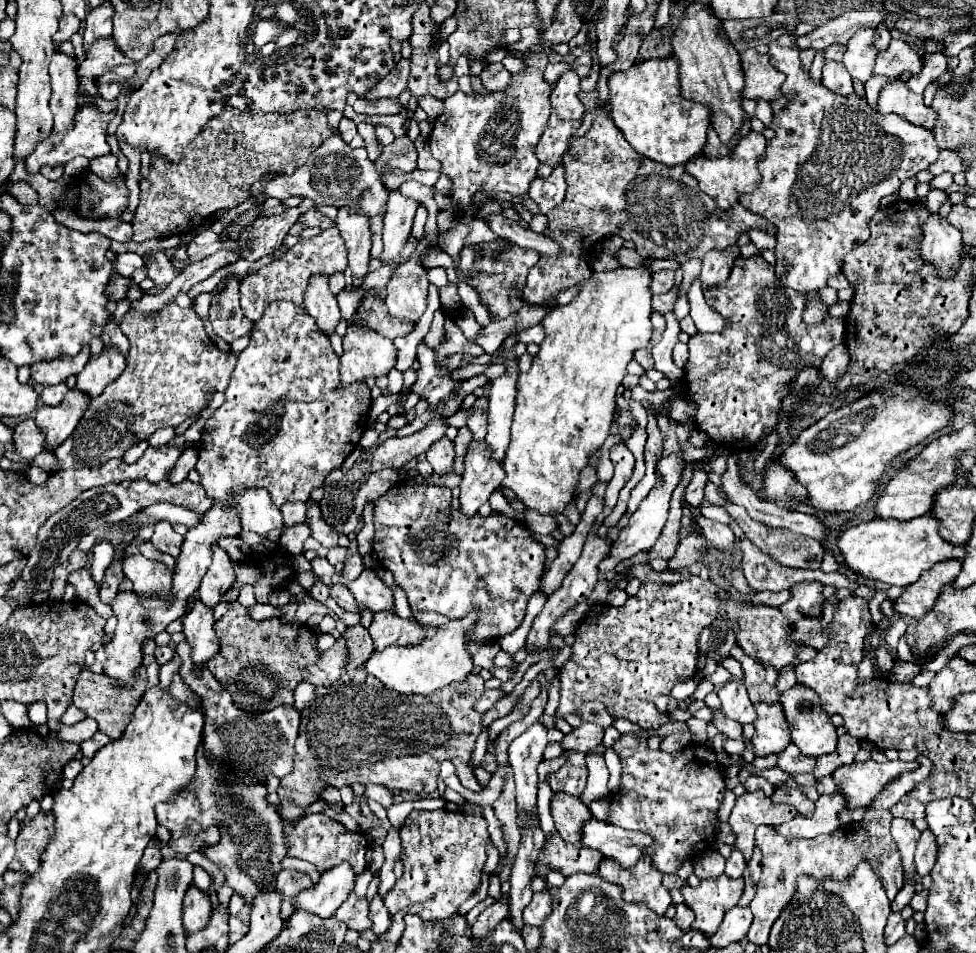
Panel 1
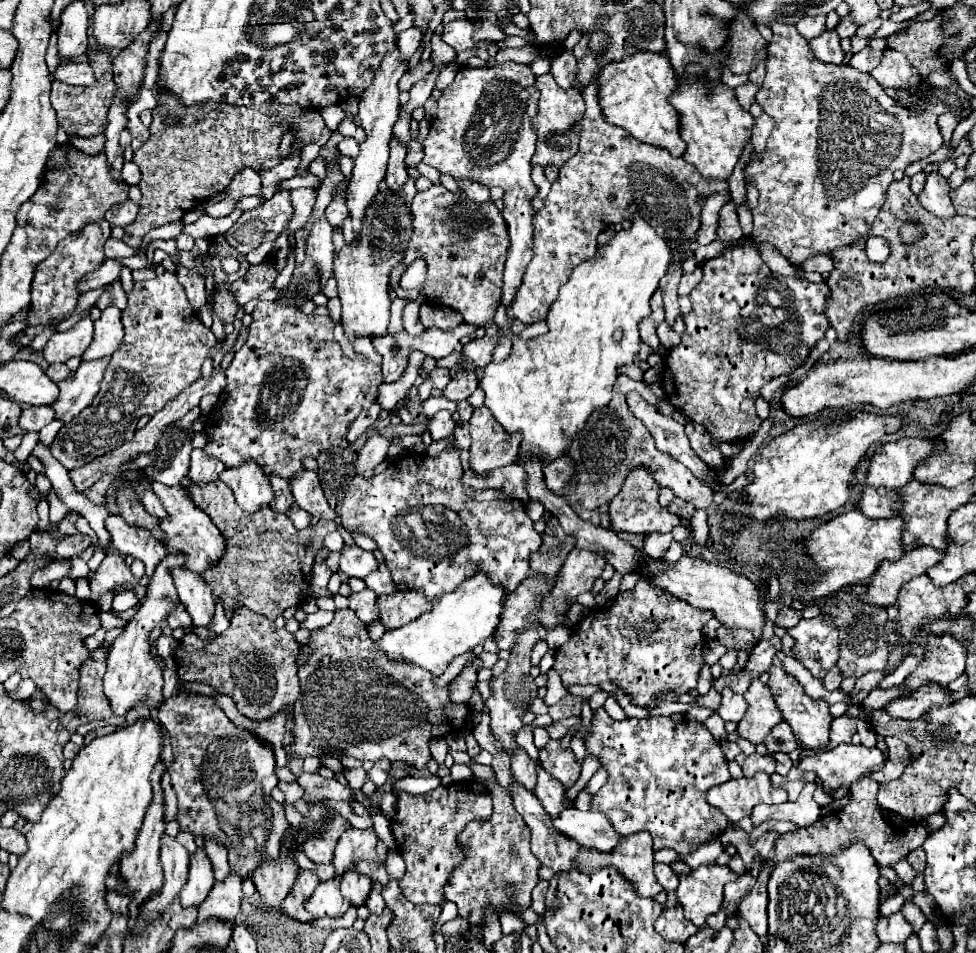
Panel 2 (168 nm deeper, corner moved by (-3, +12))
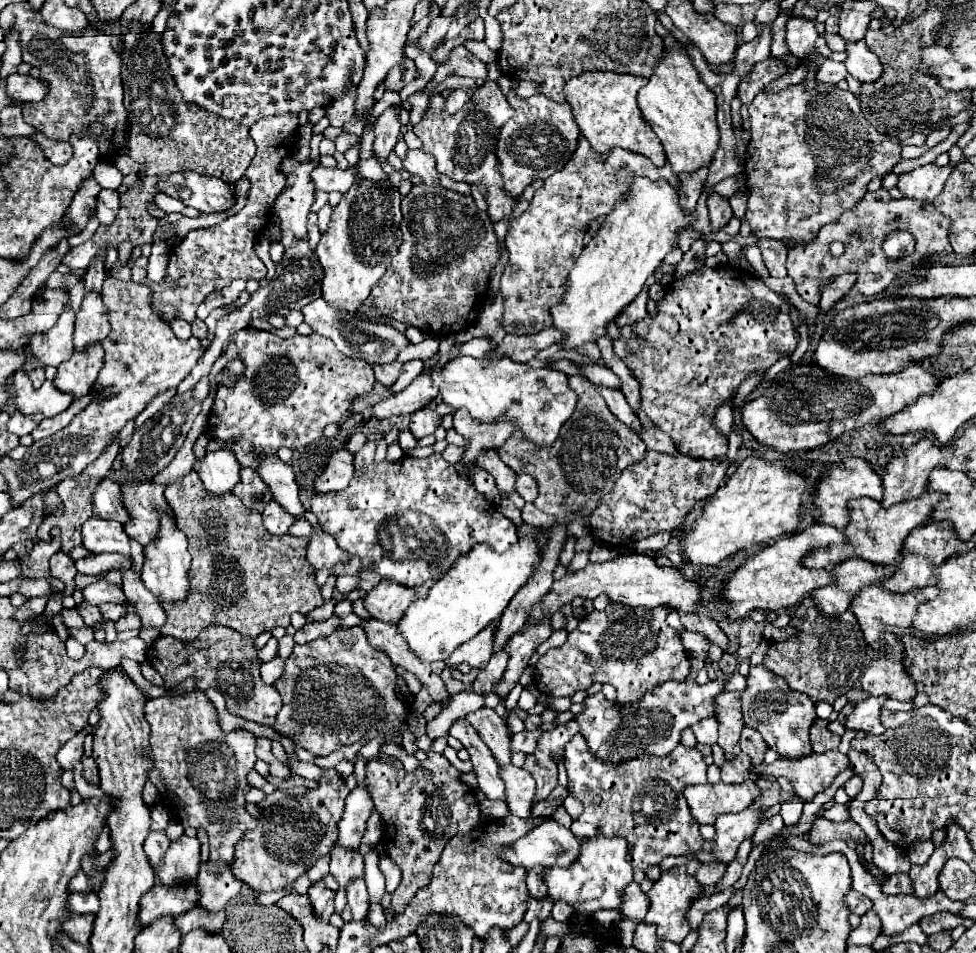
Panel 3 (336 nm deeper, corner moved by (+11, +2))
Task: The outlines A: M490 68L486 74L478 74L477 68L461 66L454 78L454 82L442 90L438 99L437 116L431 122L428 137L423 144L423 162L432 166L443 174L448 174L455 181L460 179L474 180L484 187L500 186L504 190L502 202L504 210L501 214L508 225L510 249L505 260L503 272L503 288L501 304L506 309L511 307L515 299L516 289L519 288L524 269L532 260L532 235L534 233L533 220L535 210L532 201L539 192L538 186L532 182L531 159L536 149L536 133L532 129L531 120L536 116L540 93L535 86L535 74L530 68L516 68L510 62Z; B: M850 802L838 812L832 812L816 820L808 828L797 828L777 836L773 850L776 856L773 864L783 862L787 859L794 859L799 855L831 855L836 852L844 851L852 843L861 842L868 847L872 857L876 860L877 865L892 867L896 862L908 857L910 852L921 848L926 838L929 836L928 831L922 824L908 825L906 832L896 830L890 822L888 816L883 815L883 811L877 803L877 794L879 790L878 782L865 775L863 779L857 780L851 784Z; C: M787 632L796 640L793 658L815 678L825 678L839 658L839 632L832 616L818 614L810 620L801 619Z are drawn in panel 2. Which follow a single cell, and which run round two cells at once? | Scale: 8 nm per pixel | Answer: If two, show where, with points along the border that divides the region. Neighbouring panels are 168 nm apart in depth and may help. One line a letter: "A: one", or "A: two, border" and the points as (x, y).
A: one
B: one
C: one

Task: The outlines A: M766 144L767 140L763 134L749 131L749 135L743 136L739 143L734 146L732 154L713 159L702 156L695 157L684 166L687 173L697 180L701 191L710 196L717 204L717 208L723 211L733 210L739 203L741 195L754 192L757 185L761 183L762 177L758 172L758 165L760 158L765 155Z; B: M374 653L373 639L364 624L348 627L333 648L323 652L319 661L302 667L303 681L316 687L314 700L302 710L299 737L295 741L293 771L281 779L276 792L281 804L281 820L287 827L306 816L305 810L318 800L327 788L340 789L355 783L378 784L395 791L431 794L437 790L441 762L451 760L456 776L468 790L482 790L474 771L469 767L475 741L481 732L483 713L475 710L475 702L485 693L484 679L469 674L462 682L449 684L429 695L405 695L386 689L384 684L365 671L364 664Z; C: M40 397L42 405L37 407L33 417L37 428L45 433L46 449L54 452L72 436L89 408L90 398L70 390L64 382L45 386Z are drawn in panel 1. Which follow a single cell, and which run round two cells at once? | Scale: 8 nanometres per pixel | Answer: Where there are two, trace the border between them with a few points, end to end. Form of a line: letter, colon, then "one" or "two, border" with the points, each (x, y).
A: one
B: two, border (342, 636), (349, 658), (343, 665), (339, 678), (335, 683), (316, 687)
C: two, border (69, 389), (62, 400), (55, 405), (42, 405)

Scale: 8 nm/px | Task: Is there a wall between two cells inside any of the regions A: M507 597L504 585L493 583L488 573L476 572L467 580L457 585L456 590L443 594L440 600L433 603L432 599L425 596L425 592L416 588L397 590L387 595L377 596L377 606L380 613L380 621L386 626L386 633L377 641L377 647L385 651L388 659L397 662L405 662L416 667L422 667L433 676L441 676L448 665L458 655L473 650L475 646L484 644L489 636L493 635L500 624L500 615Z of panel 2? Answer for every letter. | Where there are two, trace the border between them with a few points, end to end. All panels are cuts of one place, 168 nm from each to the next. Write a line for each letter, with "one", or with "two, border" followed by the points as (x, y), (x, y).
A: two, border (433, 603), (430, 609), (424, 611), (410, 622), (388, 629)

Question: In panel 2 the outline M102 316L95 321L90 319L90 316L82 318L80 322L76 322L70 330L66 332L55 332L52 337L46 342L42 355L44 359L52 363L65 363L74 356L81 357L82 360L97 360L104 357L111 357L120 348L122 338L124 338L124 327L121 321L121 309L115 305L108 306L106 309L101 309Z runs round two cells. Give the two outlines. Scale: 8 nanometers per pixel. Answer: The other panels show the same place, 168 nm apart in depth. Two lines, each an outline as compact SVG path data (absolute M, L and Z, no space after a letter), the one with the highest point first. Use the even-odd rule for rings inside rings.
M115 305L101 309L102 316L94 321L94 333L88 349L82 354L82 360L97 360L111 357L120 348L124 338L124 327L121 321L121 309Z
M86 316L70 330L53 333L41 354L49 364L65 363L74 356L82 357L92 342L93 333L94 321Z

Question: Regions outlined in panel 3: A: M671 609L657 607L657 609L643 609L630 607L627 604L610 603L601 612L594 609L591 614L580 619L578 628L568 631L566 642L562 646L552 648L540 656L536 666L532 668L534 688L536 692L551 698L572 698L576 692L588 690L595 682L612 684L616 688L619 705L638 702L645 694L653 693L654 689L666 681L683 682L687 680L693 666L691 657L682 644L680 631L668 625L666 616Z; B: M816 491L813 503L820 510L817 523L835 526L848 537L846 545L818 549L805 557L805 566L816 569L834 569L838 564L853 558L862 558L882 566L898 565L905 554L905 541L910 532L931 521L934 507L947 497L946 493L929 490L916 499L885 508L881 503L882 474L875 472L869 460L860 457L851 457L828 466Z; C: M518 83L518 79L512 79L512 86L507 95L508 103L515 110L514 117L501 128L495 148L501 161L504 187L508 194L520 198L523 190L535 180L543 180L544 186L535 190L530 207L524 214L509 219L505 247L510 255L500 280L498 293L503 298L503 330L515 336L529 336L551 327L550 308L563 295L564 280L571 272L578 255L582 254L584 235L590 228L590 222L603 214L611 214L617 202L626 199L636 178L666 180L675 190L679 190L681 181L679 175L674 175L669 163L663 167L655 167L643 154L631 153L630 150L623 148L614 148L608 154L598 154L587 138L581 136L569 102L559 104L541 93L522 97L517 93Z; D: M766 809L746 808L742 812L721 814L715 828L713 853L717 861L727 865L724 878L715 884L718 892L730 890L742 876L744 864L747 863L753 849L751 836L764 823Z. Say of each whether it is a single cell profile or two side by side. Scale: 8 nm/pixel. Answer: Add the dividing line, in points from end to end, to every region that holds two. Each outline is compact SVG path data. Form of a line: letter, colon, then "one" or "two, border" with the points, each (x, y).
A: one
B: two, border (880, 501), (866, 496), (852, 500), (848, 504), (850, 517), (844, 530)
C: two, border (580, 134), (575, 149), (563, 166), (543, 180)
D: two, border (750, 838), (748, 837), (739, 846), (736, 854), (727, 865)

